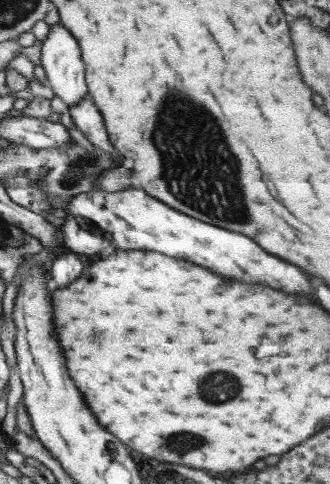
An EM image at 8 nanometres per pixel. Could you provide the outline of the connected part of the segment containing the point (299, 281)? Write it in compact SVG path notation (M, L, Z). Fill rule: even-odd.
M137 185L120 192L98 189L81 193L69 201L65 212L67 216L59 233L65 248L76 254L100 254L112 244L118 250L164 252L166 256L190 260L234 280L262 282L288 292L304 292L314 296L314 288L298 266L268 254L260 244L240 232L230 232L171 208Z

